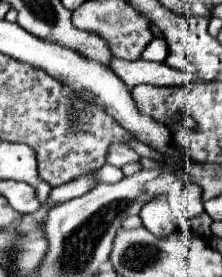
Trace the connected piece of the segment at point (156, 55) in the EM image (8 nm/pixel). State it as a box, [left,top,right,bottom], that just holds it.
[141,37,167,61]

